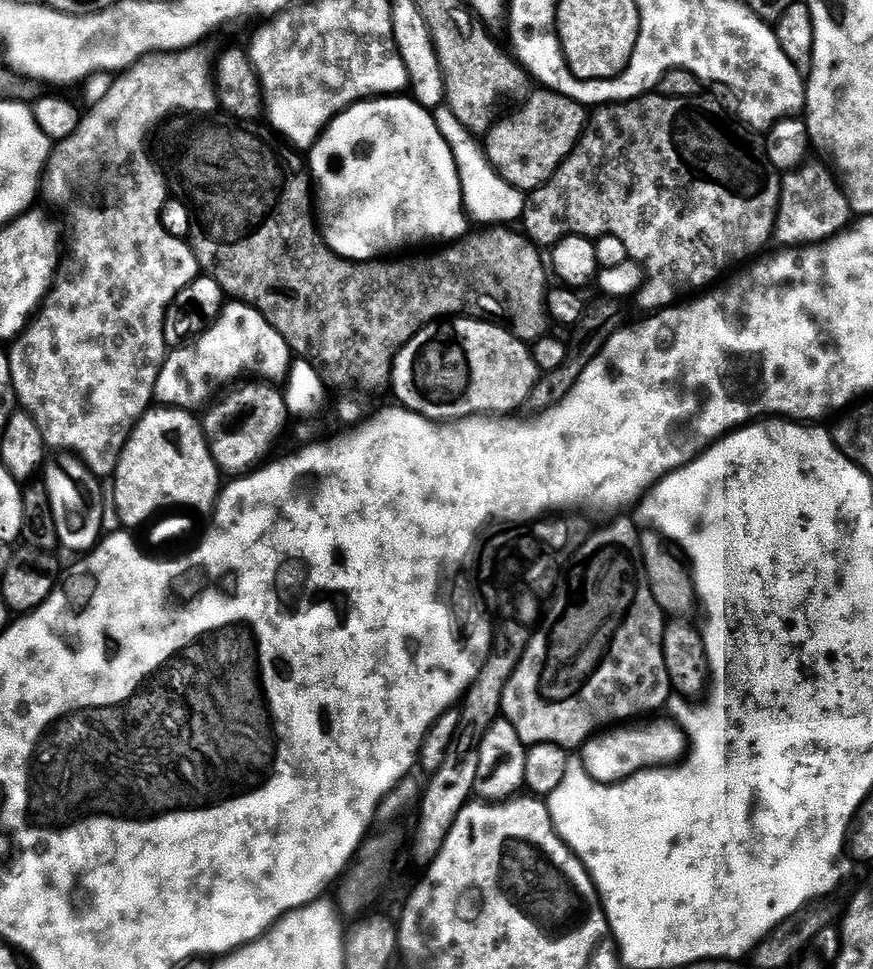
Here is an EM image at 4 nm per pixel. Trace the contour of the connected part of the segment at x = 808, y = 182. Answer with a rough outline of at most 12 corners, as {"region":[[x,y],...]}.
{"region":[[827,163],[780,181],[775,243],[839,236],[854,213]]}

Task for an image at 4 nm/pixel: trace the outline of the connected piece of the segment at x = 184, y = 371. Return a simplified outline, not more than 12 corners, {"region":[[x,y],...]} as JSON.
{"region":[[228,302],[154,386],[203,409],[245,378],[287,381],[294,353],[249,304]]}

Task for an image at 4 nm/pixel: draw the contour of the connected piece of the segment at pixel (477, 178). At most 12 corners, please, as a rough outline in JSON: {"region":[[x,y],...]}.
{"region":[[447,106],[436,125],[454,154],[464,210],[480,226],[512,226],[525,193]]}

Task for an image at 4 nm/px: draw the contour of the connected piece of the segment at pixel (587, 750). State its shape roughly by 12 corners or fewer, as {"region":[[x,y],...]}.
{"region":[[675,719],[616,726],[579,749],[600,784],[683,761]]}

